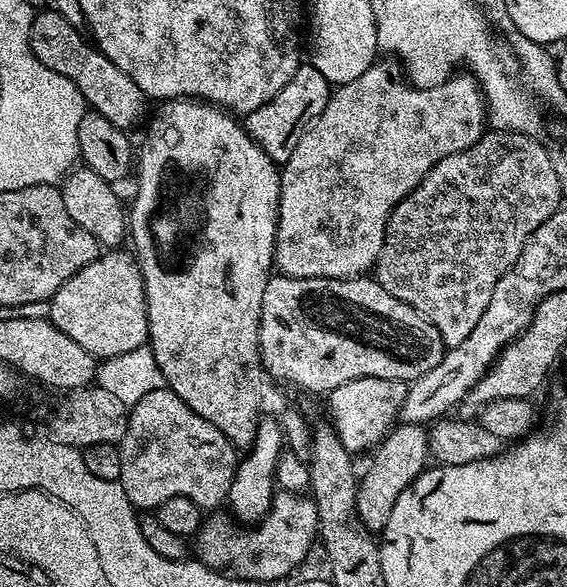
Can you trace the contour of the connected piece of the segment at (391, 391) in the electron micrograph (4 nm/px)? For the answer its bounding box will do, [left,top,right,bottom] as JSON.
[327,378,407,454]

